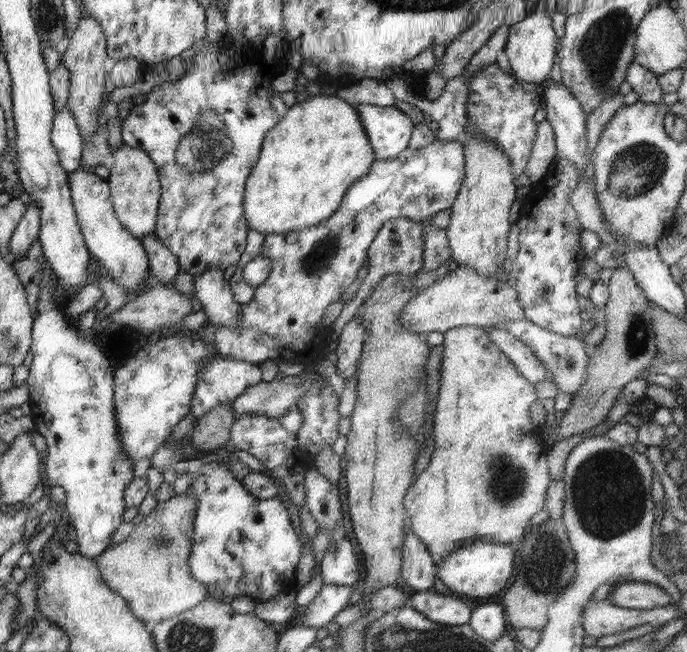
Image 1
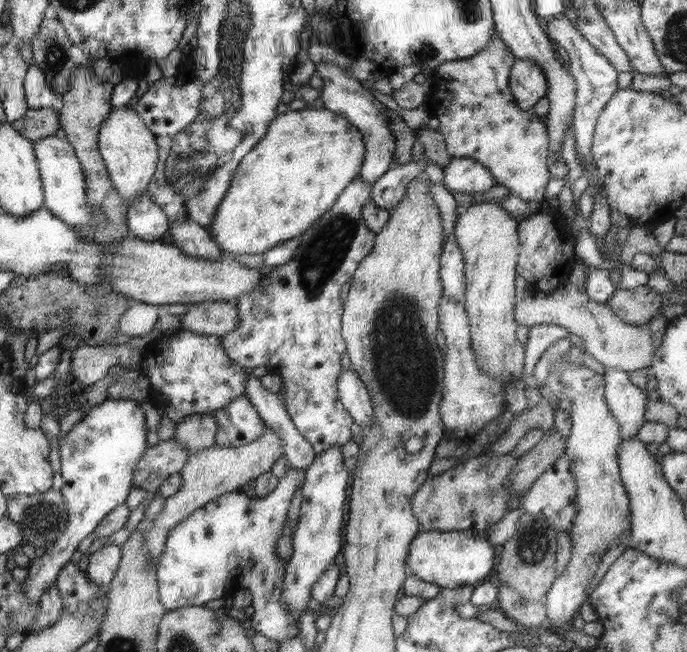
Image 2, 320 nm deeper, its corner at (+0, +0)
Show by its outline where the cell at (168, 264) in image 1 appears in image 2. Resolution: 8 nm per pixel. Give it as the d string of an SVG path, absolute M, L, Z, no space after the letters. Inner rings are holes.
M148 192L140 194L133 198L130 210L127 211L127 225L131 230L130 236L138 237L145 241L160 241L166 232L169 231L168 215L162 210L159 204L156 204Z

